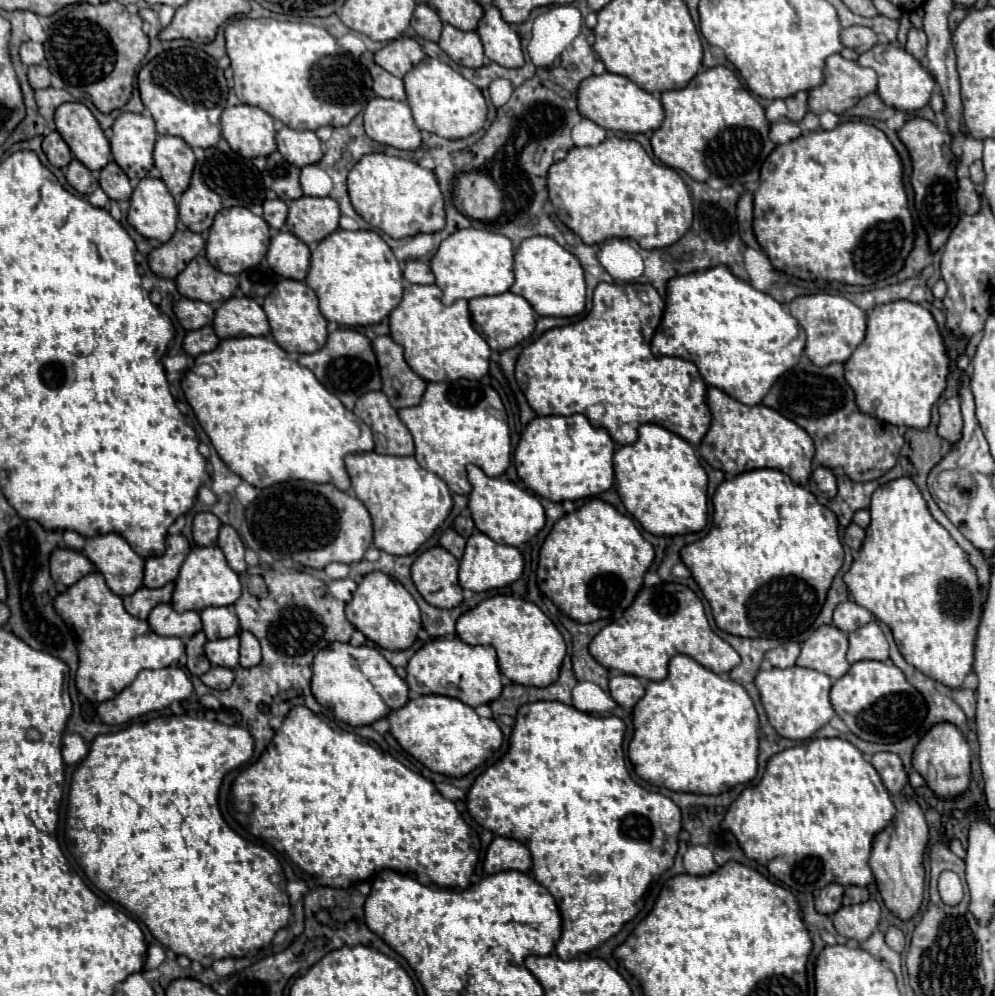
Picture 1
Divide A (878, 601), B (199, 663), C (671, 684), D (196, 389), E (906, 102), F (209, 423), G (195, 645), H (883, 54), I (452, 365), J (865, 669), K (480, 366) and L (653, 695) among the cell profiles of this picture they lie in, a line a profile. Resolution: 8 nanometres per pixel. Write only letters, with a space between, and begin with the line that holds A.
A
B G
C L
D F
E H
I K
J

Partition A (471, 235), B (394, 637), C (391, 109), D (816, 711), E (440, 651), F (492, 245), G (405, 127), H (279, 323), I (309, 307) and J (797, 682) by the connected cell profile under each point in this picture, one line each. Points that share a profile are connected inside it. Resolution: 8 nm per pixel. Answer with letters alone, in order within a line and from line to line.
A F
B
C G
D J
E
H I

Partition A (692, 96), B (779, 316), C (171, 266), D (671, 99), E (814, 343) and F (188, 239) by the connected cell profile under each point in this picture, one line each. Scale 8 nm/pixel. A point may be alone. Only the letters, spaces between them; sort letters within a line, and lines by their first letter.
A D
B
C F
E

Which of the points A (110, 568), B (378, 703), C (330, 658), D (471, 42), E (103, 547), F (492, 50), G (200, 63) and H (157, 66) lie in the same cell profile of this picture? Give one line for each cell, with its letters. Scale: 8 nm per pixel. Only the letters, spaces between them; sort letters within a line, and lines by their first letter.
A E
B C
D
F
G H

